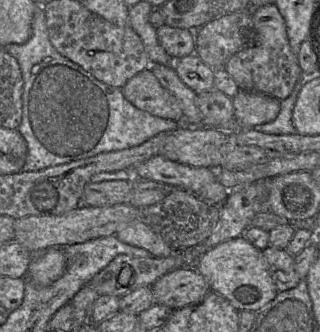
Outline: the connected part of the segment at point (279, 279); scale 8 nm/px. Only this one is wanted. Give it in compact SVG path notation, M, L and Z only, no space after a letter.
M268 246L262 250L269 267L271 278L278 292L293 289L300 283L300 278L294 270L294 257L284 249Z

